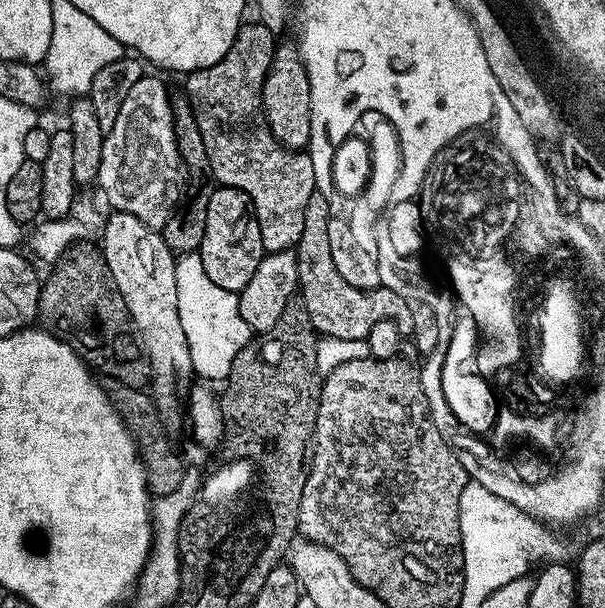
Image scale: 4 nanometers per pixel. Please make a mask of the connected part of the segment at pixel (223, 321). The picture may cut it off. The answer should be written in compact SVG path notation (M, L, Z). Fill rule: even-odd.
M191 253L181 256L175 262L174 268L176 269L176 297L180 309L180 323L184 325L184 335L188 337L188 347L194 365L193 374L199 375L202 378L199 380L202 381L210 381L206 379L225 380L228 374L228 364L236 361L238 354L252 339L251 329L238 308L238 295L232 291L220 289L220 285L216 285L212 277L204 273L201 254Z

